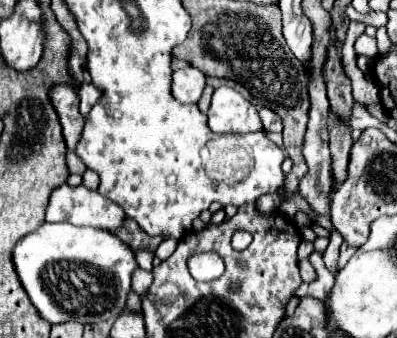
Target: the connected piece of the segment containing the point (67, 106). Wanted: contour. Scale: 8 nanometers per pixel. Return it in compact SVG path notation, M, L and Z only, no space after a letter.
M56 85L48 91L48 97L60 117L66 147L68 151L74 151L84 127L84 117L78 111L78 93L70 85Z

